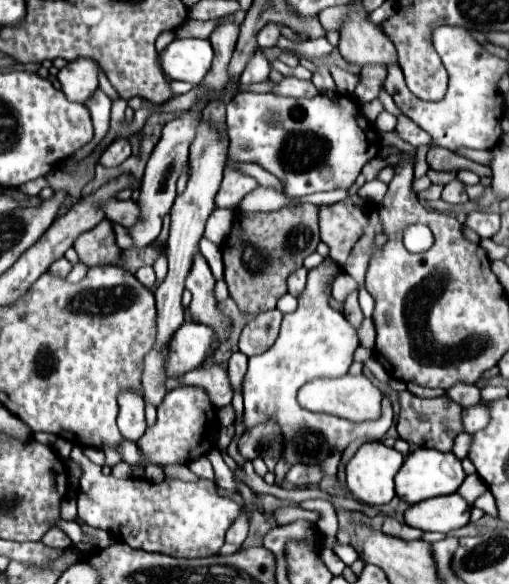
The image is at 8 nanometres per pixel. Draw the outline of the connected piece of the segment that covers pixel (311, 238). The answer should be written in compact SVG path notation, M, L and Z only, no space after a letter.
M312 203L286 205L278 211L252 213L238 209L234 213L232 229L222 245L224 277L230 297L244 313L262 313L276 307L276 301L288 293L286 277L298 269L320 243L318 207Z

